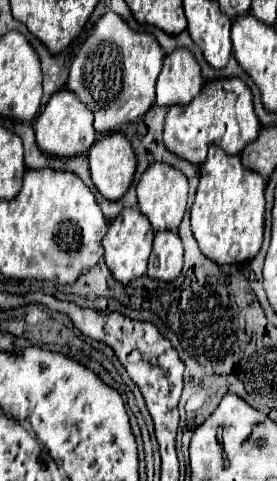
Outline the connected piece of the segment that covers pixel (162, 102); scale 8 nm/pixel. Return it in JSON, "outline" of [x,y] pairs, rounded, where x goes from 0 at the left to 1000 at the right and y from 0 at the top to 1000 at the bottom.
{"outline":[[[643,100],[592,121],[563,175],[563,216],[585,225],[671,220],[729,187],[729,154],[686,104]]]}

